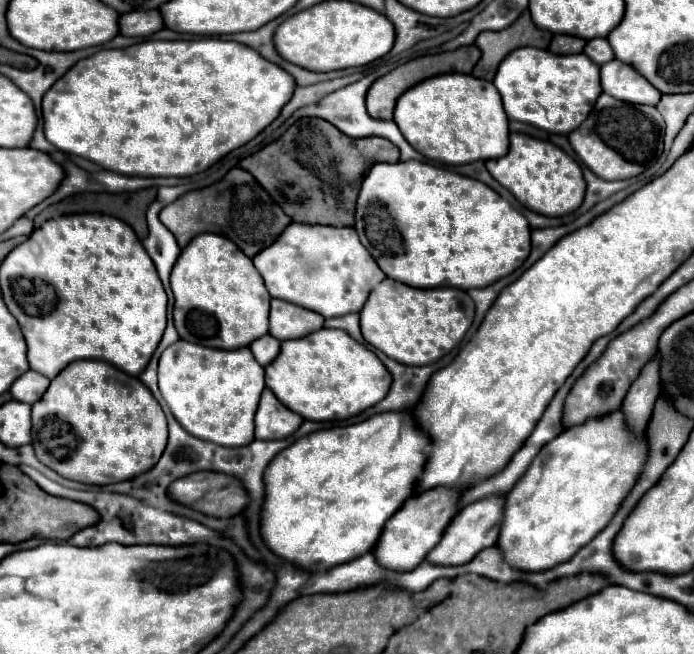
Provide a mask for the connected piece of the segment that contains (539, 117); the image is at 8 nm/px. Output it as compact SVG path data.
M531 46L513 50L499 64L493 84L503 98L509 120L525 122L549 134L563 136L581 126L601 94L599 66L593 64L585 54L557 56Z

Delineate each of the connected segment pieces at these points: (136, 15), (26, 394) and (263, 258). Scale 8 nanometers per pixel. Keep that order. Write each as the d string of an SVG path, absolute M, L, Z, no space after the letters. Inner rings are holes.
M149 10L149 12L127 12L119 18L119 28L123 36L151 36L165 28L161 12Z
M27 370L23 376L19 376L13 386L11 386L11 396L19 402L25 402L25 404L33 404L37 402L43 394L45 394L45 388L49 388L49 378L45 378L43 374L39 372L33 372L33 370Z
M291 222L285 232L253 258L265 280L271 298L289 300L297 306L319 312L323 318L359 312L369 292L385 280L385 274L359 242L355 228L315 226Z

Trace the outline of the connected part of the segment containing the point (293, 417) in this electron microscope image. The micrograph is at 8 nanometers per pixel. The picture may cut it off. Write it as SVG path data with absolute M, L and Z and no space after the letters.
M269 388L263 390L261 402L255 416L255 438L257 440L281 440L291 436L303 418L293 410L285 408Z

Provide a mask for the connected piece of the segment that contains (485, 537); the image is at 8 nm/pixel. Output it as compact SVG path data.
M491 496L463 508L445 528L439 544L425 556L425 560L429 560L429 564L467 564L469 560L473 560L473 556L477 556L477 552L495 546L503 516L503 504L503 496Z

